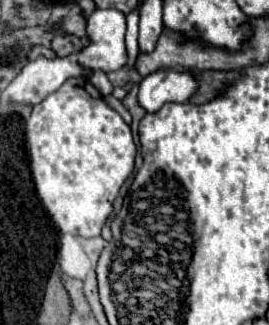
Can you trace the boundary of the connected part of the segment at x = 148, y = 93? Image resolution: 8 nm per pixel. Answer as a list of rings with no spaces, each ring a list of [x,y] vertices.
[[[158,70],[142,78],[138,86],[138,104],[146,112],[158,112],[166,102],[186,102],[196,92],[196,78],[190,72]]]

